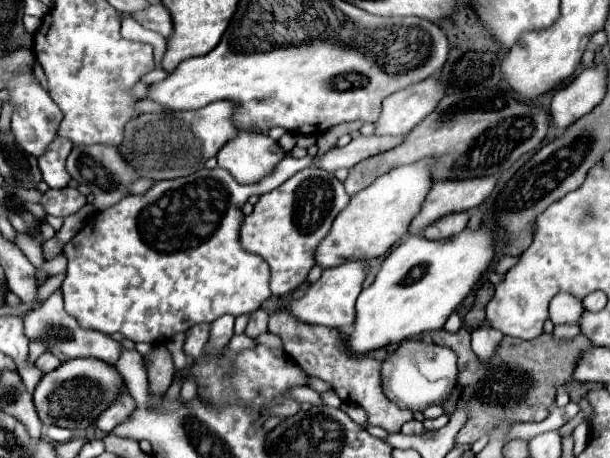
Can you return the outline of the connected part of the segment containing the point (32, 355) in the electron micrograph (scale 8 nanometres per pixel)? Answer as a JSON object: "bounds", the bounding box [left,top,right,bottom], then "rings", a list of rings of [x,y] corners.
{"bounds":[27,339,47,365],"rings":[[[42,339],[31,341],[29,344],[29,359],[27,359],[27,363],[29,363],[29,365],[35,365],[37,357],[39,357],[41,353],[45,353],[45,351],[47,351],[45,341]]]}

